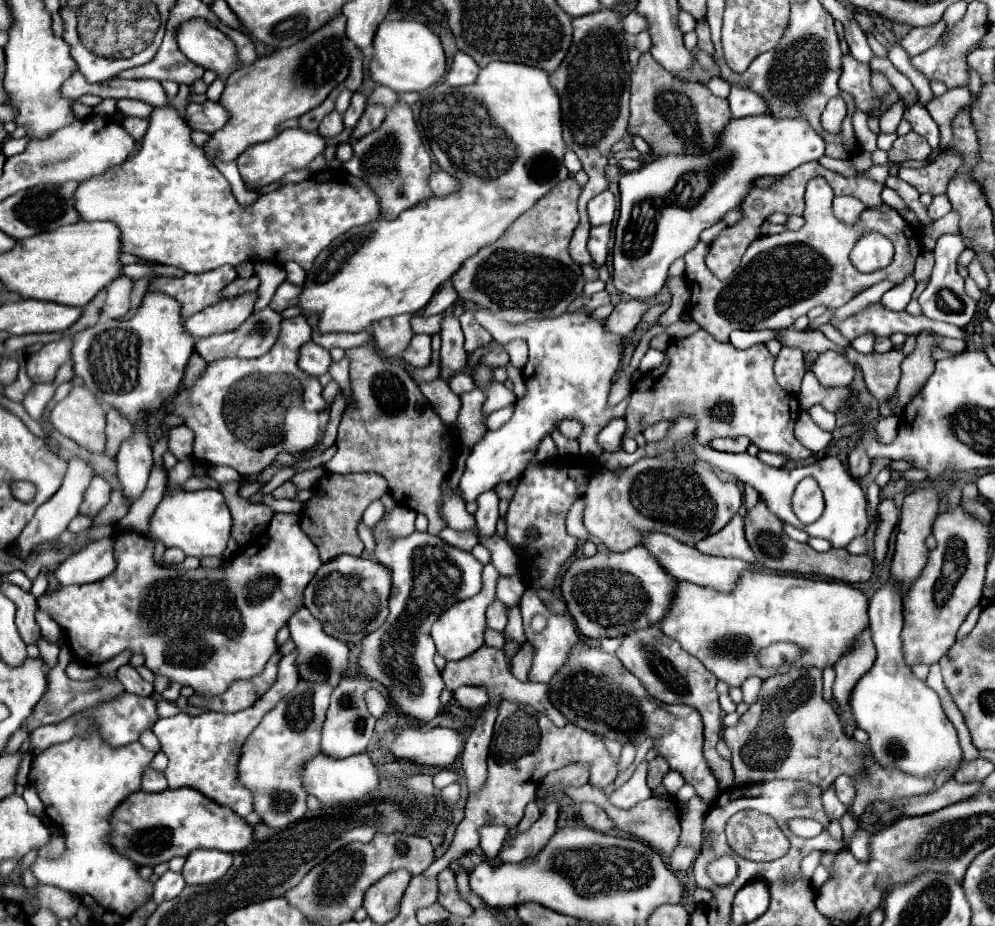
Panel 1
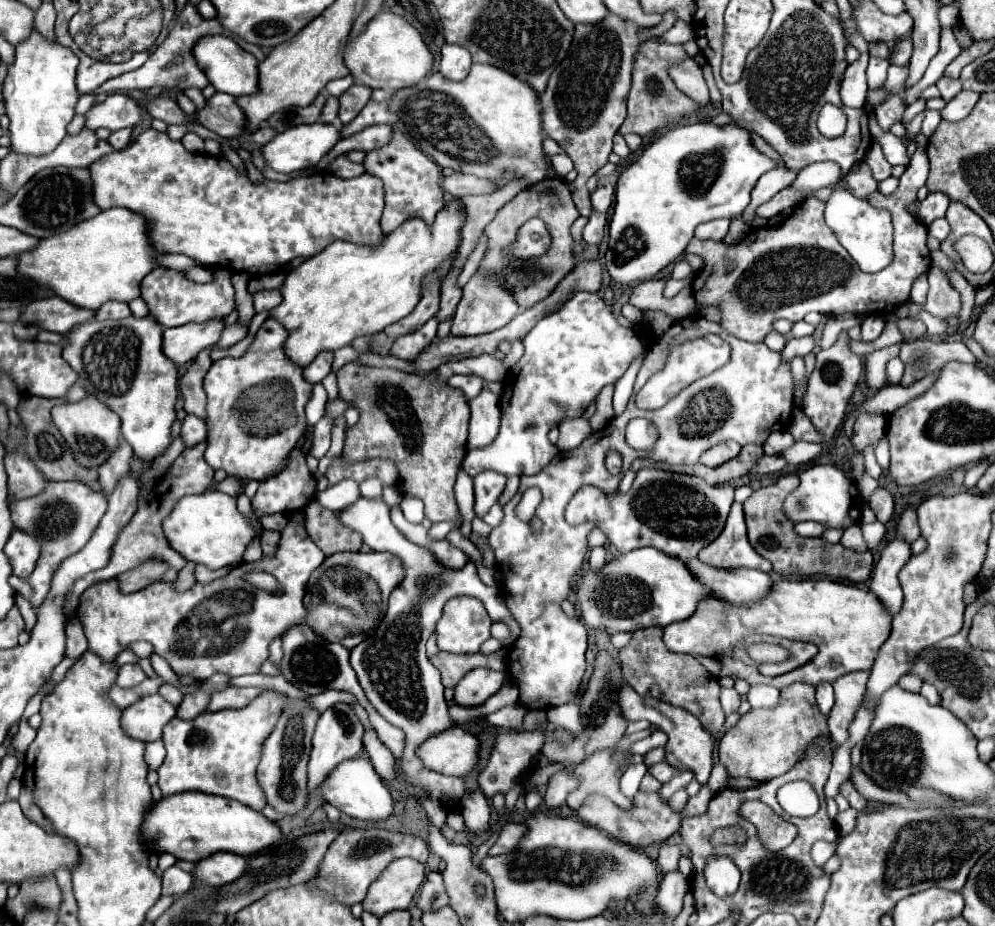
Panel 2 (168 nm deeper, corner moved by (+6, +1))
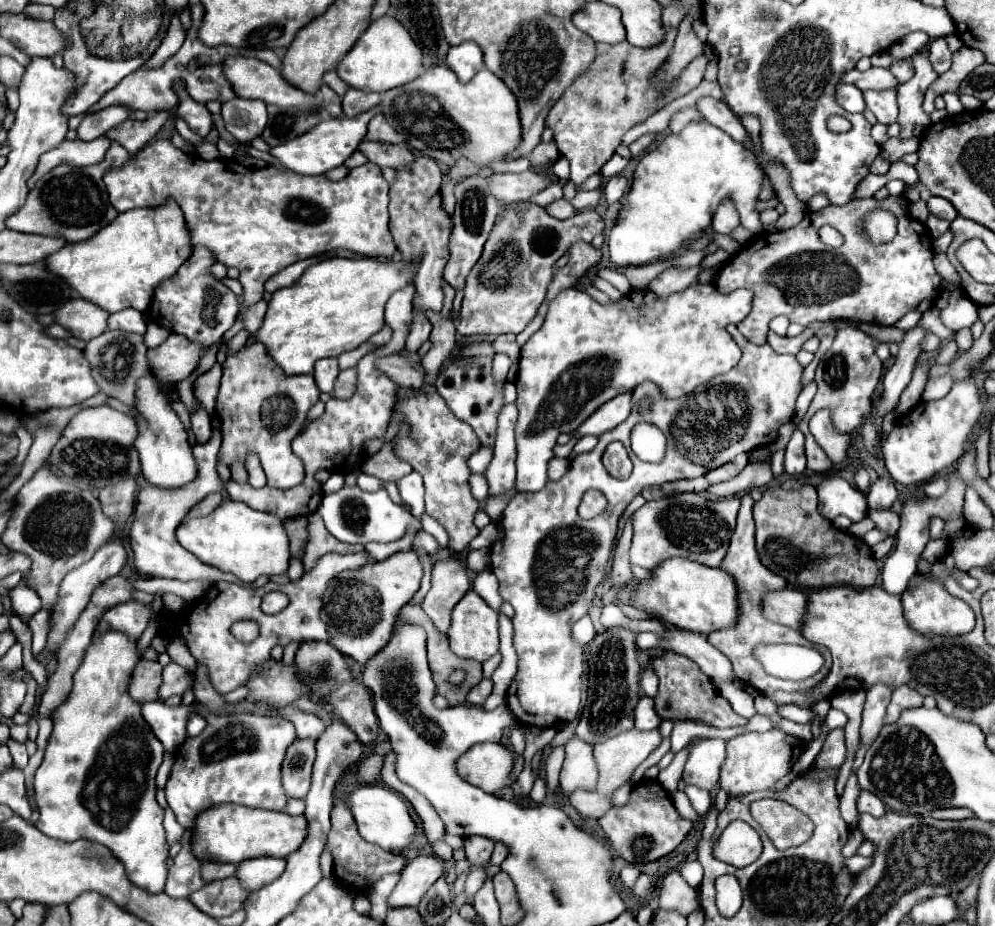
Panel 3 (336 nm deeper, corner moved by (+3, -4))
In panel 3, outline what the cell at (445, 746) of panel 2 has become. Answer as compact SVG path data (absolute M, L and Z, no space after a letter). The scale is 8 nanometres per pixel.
M479 743L463 753L457 761L457 771L465 781L495 795L513 785L513 765L513 751L501 743Z

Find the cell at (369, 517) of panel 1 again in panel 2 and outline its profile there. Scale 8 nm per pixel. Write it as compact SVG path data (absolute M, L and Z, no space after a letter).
M364 480L360 484L360 492L368 500L380 500L382 498L382 484L378 480Z

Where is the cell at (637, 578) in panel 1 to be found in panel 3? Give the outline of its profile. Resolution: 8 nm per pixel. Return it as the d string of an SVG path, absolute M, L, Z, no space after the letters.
M669 559L663 561L661 567L651 571L651 579L639 585L639 591L631 597L631 605L649 613L657 613L663 617L665 623L677 625L679 629L689 629L695 633L713 633L719 629L733 627L739 619L739 587L733 579L733 575L725 573L717 567L705 567L701 563L689 561L689 559Z

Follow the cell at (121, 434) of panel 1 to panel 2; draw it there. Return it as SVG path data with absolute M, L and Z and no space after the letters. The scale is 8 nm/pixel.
M120 438L116 452L112 452L112 456L98 468L100 484L102 484L104 494L110 494L116 486L116 480L130 470L132 456L134 456L134 452L132 452L130 444L126 444L126 440Z

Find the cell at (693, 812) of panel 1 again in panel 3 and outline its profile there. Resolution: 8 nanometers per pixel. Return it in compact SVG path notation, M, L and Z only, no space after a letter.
M697 860L684 863L680 873L693 888L699 886L703 877L702 866Z

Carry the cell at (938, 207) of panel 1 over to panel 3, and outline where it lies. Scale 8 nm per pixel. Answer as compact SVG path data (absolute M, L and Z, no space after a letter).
M931 197L931 199L927 201L927 207L929 207L929 211L931 211L935 217L945 219L945 221L953 221L953 219L957 217L955 207L953 207L947 199L943 199L943 197Z

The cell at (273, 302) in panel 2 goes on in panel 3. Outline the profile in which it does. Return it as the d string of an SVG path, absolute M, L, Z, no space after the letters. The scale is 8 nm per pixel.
M257 301L257 303L251 305L249 309L245 309L245 311L241 313L243 329L253 335L253 333L261 327L261 321L263 321L263 317L265 317L265 311L267 311L267 303L265 303L265 301Z

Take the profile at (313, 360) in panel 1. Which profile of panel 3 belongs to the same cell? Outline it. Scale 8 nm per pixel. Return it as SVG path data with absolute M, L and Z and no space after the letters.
M319 359L315 363L315 381L323 393L331 393L339 375L337 359Z

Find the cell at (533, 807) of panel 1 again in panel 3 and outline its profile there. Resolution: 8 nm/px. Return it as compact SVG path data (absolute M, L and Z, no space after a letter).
M537 779L535 781L535 785L533 785L533 789L531 789L531 801L533 803L543 803L543 799L545 799L545 793L547 793L547 787L545 787L545 779Z

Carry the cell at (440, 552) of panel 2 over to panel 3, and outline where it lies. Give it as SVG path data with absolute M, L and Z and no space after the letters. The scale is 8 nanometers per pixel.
M457 559L435 563L431 575L431 589L423 599L421 607L441 633L447 633L451 623L451 611L467 591L469 591L467 569Z

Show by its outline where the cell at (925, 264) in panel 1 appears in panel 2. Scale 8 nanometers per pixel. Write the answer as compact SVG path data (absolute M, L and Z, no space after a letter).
M922 274L922 276L918 276L918 280L914 280L914 284L912 284L912 300L914 300L916 304L924 302L926 292L928 292L928 280L926 280L926 274Z

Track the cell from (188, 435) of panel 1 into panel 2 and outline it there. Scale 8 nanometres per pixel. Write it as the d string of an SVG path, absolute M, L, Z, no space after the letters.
M188 414L188 416L184 418L184 422L182 422L182 432L180 432L180 436L182 436L186 448L200 444L202 440L206 440L206 424L204 424L204 420L198 418L198 416Z

